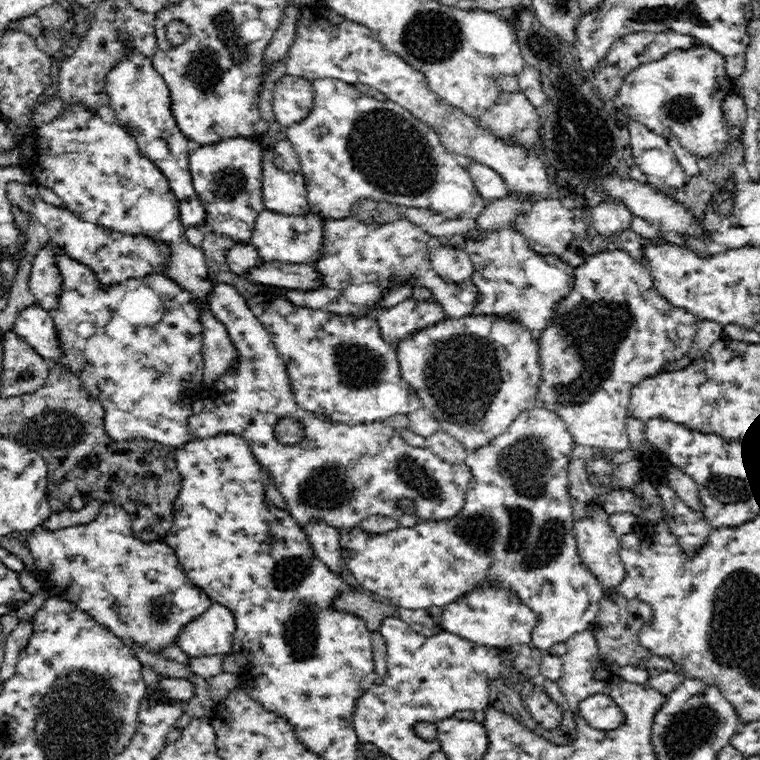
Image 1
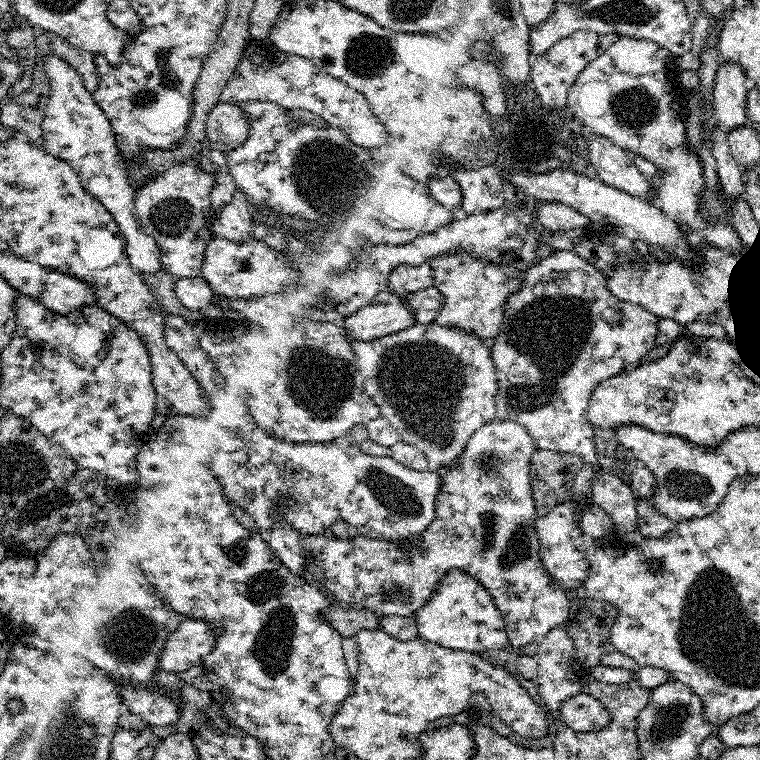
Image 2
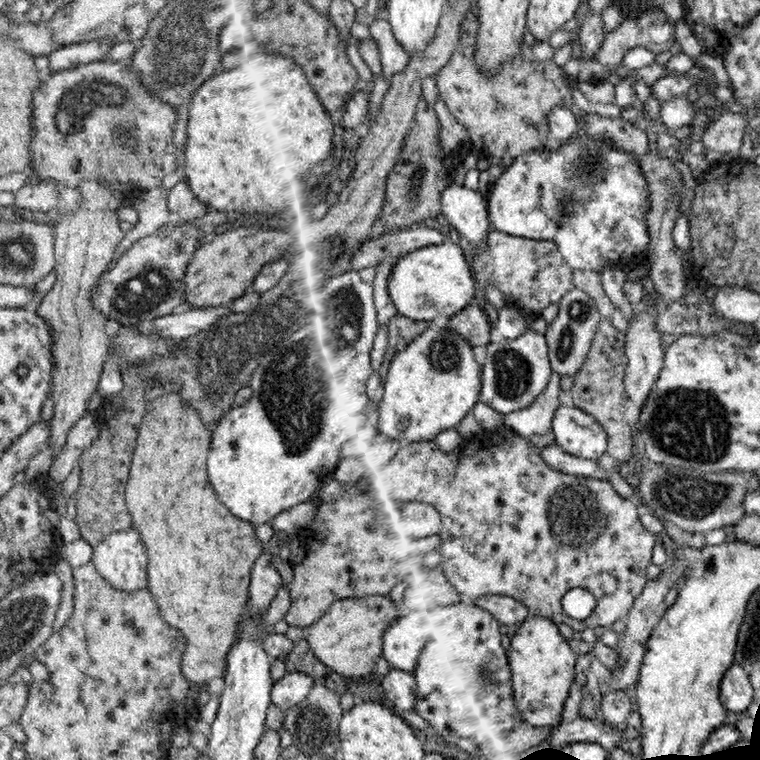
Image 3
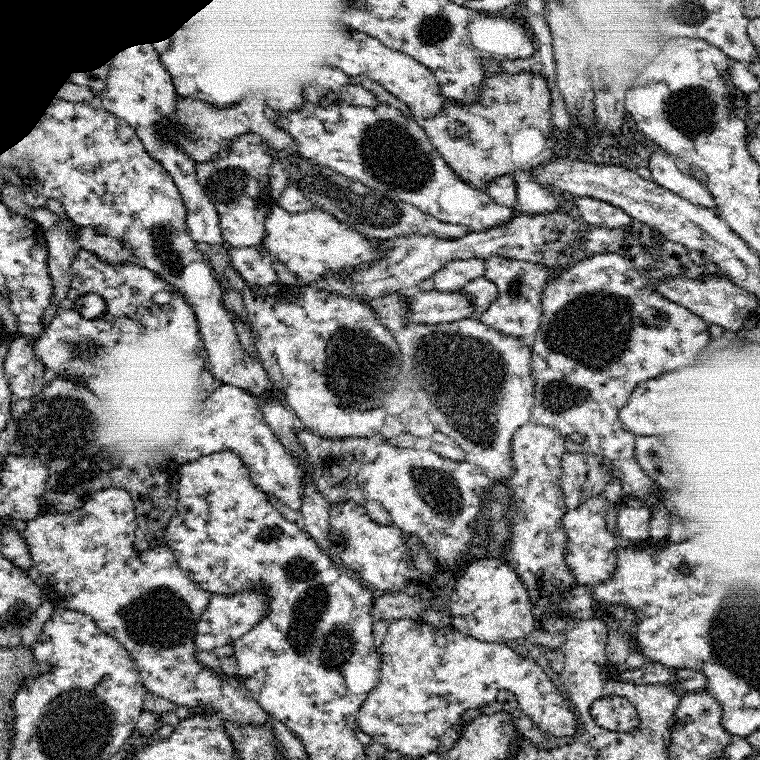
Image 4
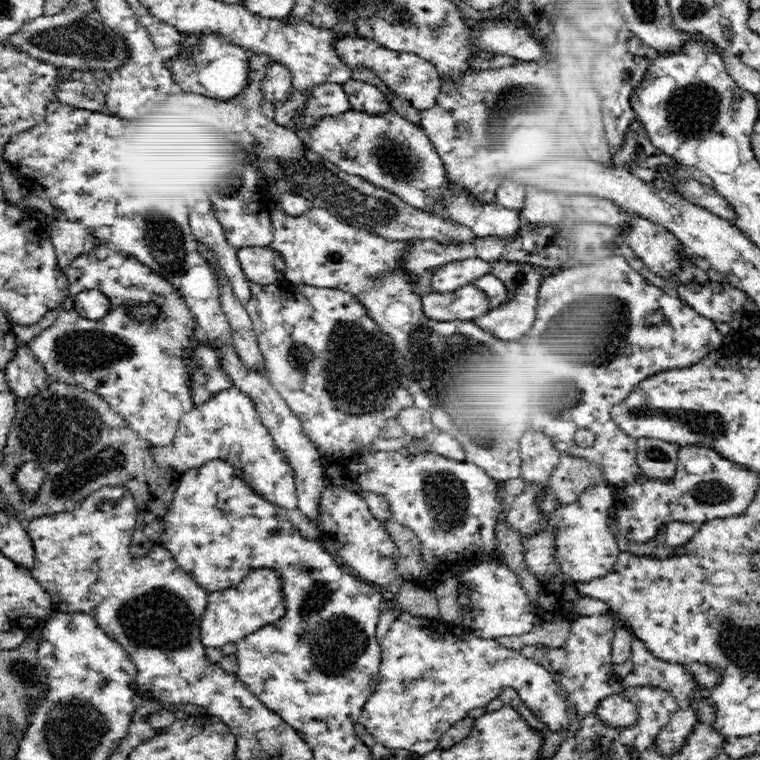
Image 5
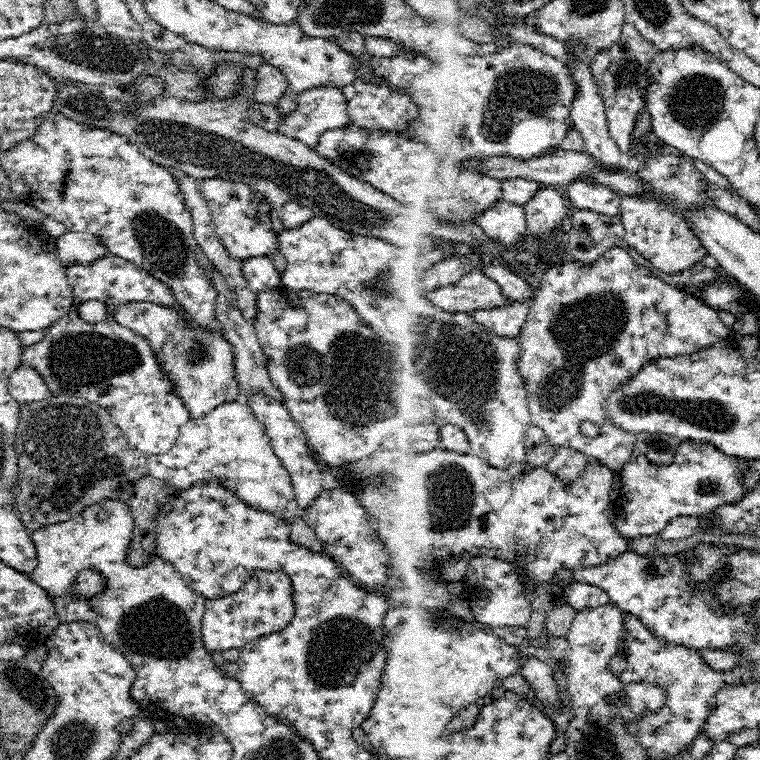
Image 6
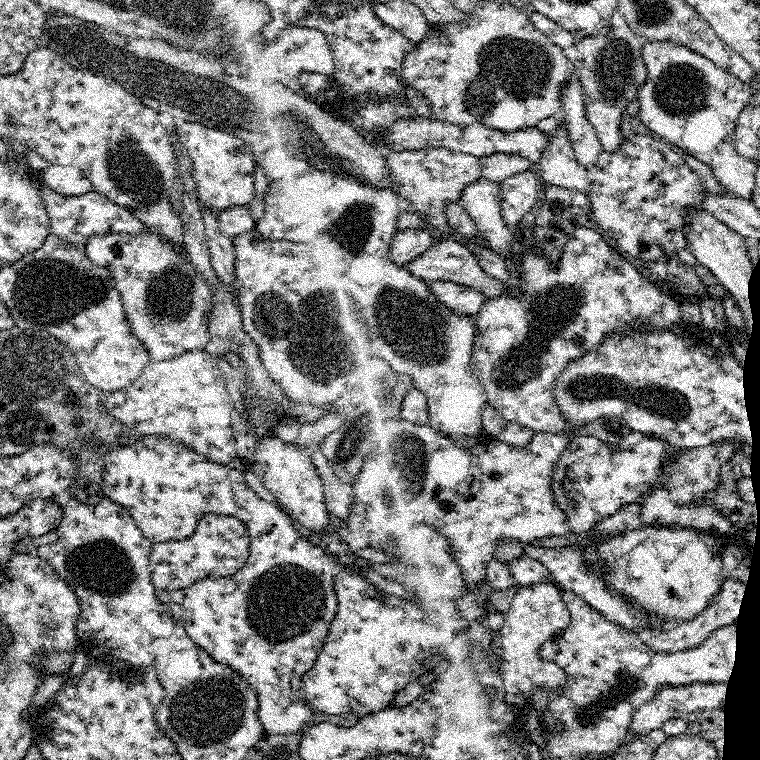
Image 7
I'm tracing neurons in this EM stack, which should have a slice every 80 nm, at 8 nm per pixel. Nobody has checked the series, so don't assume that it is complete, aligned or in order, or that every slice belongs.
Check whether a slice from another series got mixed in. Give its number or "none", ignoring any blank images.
3

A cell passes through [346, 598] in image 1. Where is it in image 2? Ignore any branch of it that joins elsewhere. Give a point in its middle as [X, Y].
[348, 621]

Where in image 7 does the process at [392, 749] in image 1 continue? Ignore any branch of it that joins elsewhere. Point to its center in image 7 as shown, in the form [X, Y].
[378, 644]

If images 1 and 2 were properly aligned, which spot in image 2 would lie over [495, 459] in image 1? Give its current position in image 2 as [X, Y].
[459, 465]

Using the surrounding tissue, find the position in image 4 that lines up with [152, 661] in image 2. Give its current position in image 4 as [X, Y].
[179, 641]

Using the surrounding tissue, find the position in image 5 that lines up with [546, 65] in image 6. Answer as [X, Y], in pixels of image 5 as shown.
[546, 73]

